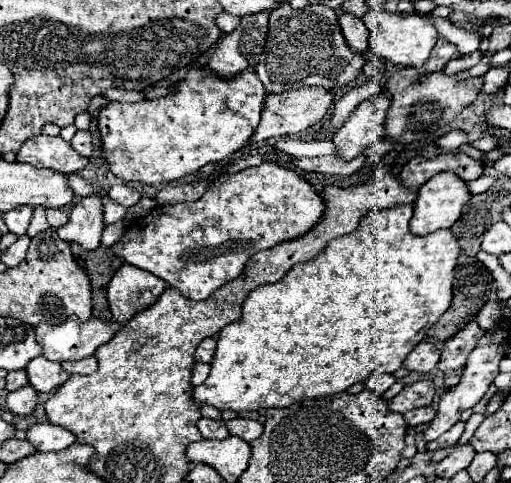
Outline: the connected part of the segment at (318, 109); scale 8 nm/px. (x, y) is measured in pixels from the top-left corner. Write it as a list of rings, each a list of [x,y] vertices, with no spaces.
[[[317,85],[271,93],[265,101],[265,109],[261,113],[261,123],[257,127],[257,133],[251,137],[251,143],[275,139],[275,137],[287,137],[287,135],[295,135],[299,131],[305,131],[305,129],[309,129],[325,119],[331,103],[333,103],[333,91],[329,91],[325,87],[317,87]]]

